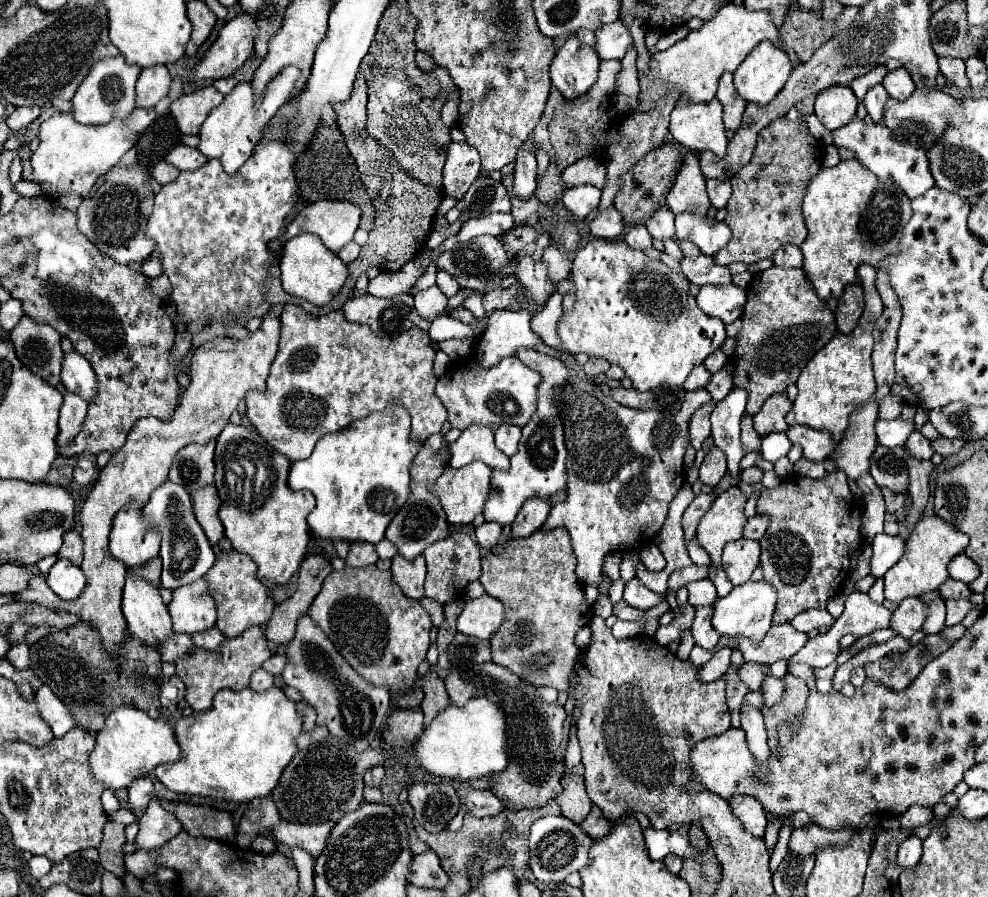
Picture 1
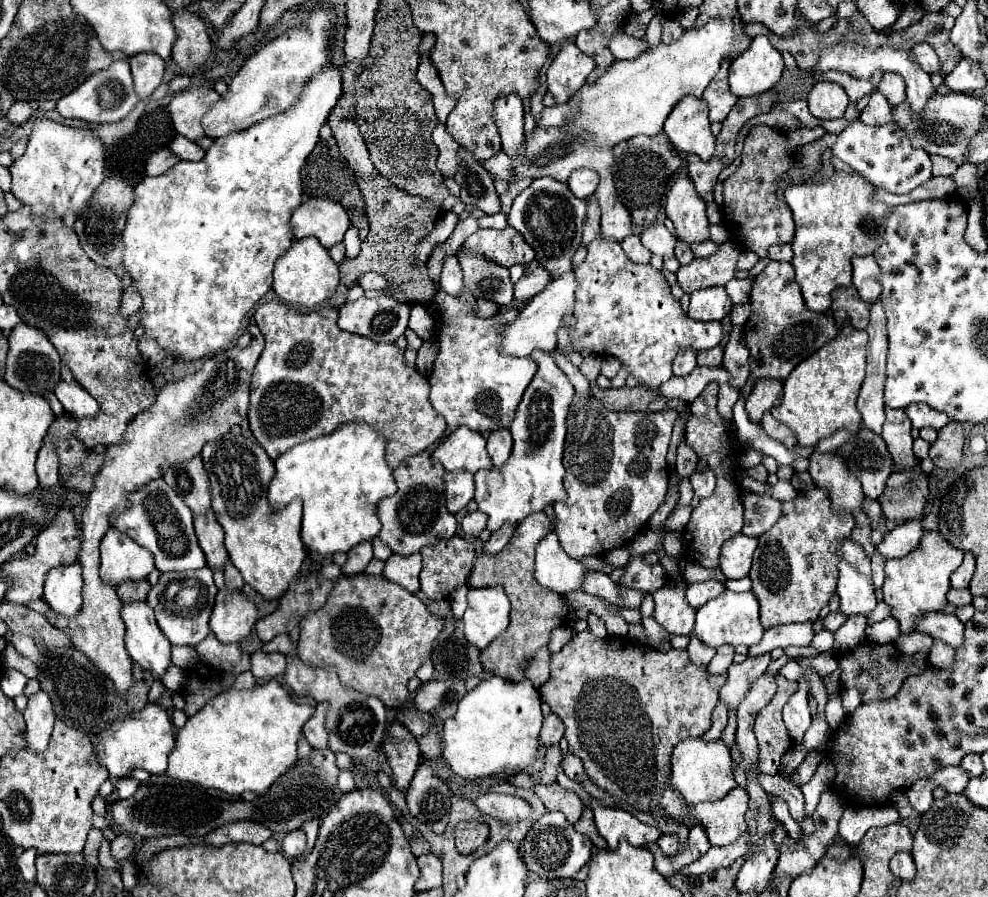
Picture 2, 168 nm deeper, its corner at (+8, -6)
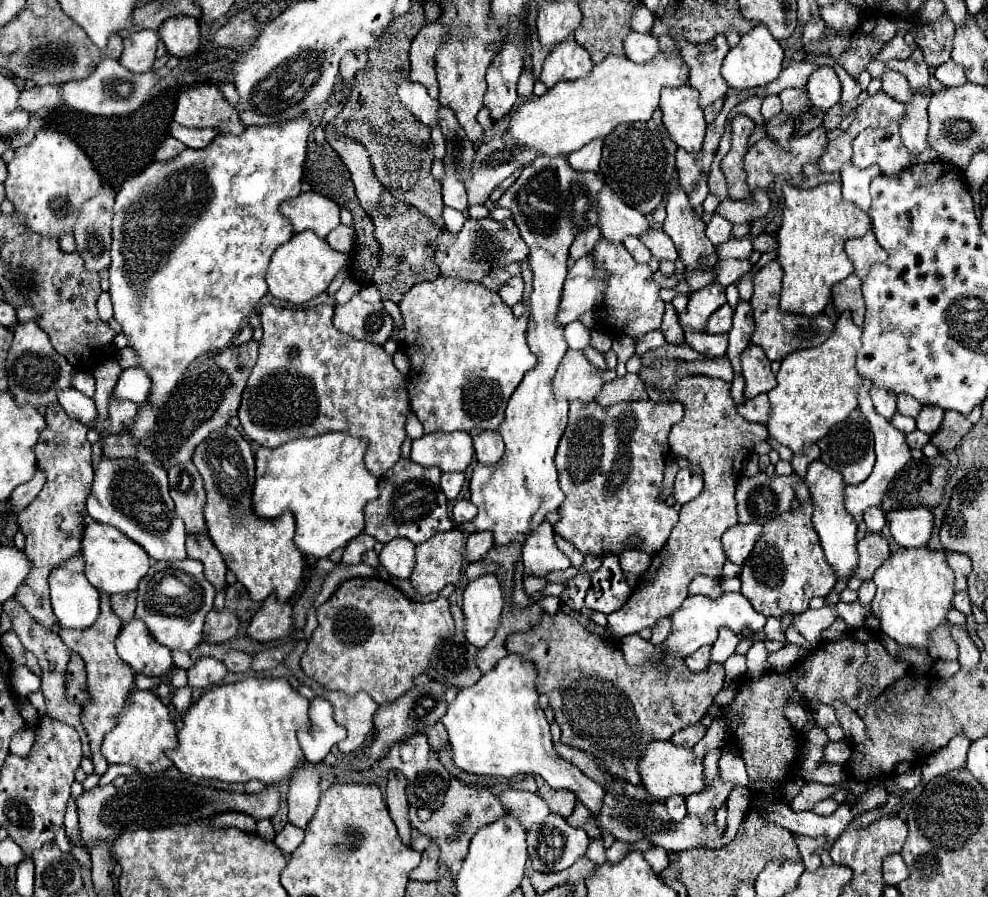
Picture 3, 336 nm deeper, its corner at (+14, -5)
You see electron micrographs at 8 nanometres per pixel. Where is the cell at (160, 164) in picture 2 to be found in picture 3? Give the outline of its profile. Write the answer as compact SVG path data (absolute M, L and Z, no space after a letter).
M167 137L167 139L161 143L161 147L157 149L155 157L157 157L157 161L173 159L173 157L179 155L183 149L185 149L185 145L181 145L181 141L177 141L175 137Z

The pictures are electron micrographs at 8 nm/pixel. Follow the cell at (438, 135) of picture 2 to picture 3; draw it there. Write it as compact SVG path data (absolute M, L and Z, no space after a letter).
M401 81L399 89L397 89L397 97L399 101L425 125L433 127L439 123L439 115L437 115L437 101L433 97L429 97L427 89L421 83L415 81Z

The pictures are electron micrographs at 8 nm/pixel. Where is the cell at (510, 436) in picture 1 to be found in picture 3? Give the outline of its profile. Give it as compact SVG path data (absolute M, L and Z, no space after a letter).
M483 431L473 439L475 455L479 463L493 465L503 457L503 439L497 431Z

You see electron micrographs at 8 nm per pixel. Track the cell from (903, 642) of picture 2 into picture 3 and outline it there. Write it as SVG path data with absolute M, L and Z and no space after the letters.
M939 625L933 633L931 633L931 645L929 645L929 655L933 659L947 659L953 661L957 659L957 643L951 637L951 625Z

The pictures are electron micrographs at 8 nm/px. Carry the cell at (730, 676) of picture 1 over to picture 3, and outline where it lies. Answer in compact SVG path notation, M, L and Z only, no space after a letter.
M689 725L687 729L677 731L677 735L673 735L669 741L673 745L683 745L683 747L693 747L701 737L705 735L705 727L703 725Z

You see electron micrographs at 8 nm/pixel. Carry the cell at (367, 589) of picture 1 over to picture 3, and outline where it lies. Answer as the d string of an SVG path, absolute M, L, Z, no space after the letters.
M355 577L343 581L337 591L317 607L317 629L313 631L311 641L301 657L301 669L307 677L315 679L331 691L341 691L349 697L359 691L369 693L379 705L393 703L409 689L413 689L413 679L429 669L433 649L437 643L455 629L455 621L449 611L449 603L443 597L435 601L417 603L403 595L393 583L379 577Z

